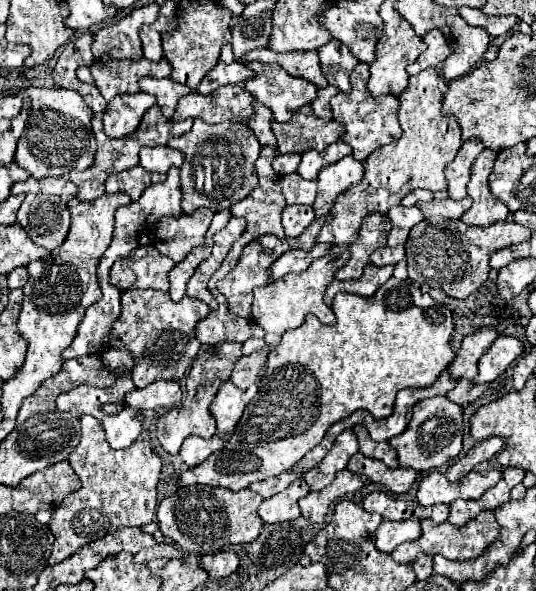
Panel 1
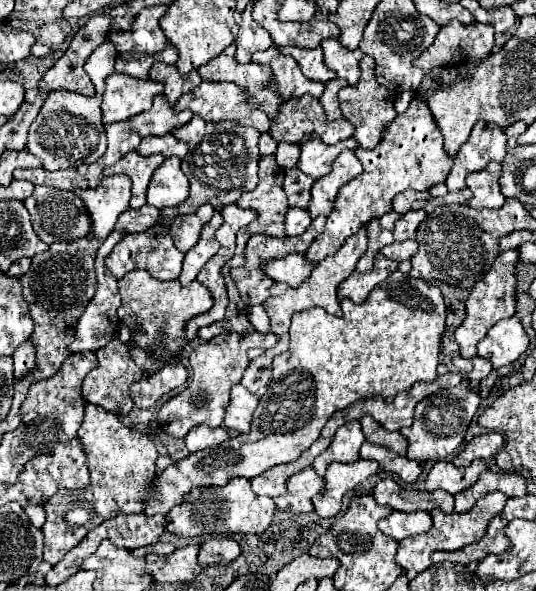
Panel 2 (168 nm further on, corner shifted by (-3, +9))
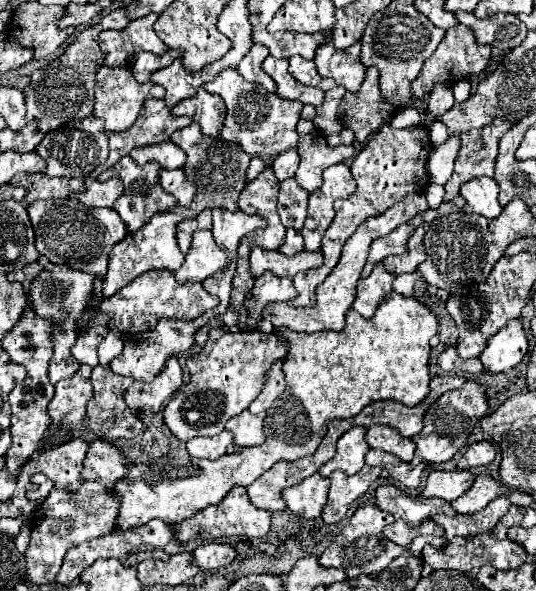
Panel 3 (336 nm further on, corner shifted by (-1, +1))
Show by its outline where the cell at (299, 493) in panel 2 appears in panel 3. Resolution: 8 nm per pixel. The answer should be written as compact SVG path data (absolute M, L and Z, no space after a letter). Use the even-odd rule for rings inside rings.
M313 473L301 483L283 489L283 499L287 501L287 509L305 519L319 517L327 503L329 483L331 483L329 479L321 477L319 473Z

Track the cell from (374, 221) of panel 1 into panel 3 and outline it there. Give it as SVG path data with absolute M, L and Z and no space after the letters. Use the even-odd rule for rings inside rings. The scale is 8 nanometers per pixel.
M409 223L397 227L393 233L385 235L385 237L379 237L373 245L371 245L371 251L369 251L369 257L367 257L367 265L363 269L363 277L367 277L373 267L377 263L381 263L385 257L389 255L399 255L399 253L405 253L407 251L407 243L409 243L409 237L413 235L413 227Z

